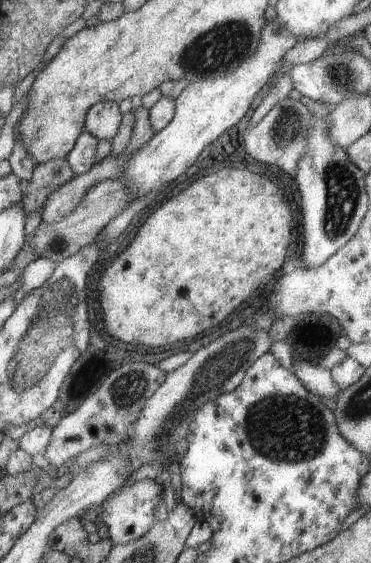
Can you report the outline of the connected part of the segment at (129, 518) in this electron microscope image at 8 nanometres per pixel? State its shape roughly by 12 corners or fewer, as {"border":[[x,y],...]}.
{"border":[[144,478],[122,485],[80,521],[104,523],[112,545],[148,533],[162,497]]}

